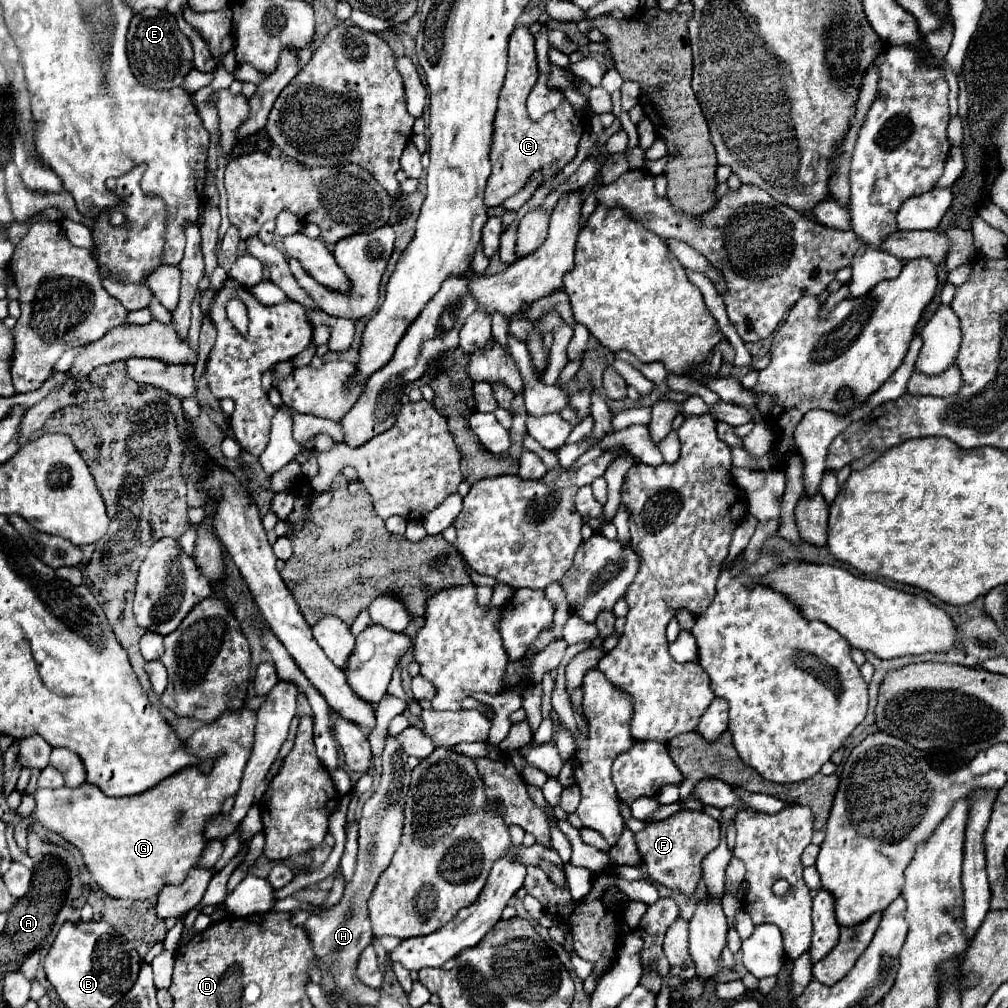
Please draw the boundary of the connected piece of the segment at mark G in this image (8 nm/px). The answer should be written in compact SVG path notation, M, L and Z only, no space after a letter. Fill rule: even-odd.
M249 707L223 711L213 723L197 729L189 739L185 739L185 751L199 761L213 761L209 773L203 773L199 765L191 765L181 769L179 773L169 775L157 787L147 789L145 793L131 797L107 797L97 785L85 783L77 789L61 787L61 789L37 789L35 791L35 811L33 819L43 827L57 831L69 843L77 845L83 853L85 865L99 887L119 899L149 899L159 895L163 885L179 885L191 867L195 867L207 849L209 841L205 841L205 825L221 813L223 803L229 797L237 795L241 785L241 773L245 769L245 761L249 761L249 753L253 751L253 729L255 729L255 711Z

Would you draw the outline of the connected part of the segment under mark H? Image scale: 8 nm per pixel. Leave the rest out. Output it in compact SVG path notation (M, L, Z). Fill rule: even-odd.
M395 735L387 737L385 751L383 751L383 773L379 781L379 789L371 795L371 799L365 803L361 821L359 821L359 855L357 855L357 867L351 883L345 885L345 893L337 907L327 917L311 915L305 923L309 937L313 939L313 951L321 959L321 973L323 973L323 991L331 995L345 995L347 999L355 999L357 1005L377 1005L381 999L381 993L377 989L371 989L357 981L355 977L355 963L361 955L361 951L373 941L371 925L369 925L369 913L367 913L367 899L371 897L371 891L377 883L377 877L381 871L389 865L401 837L401 825L403 825L403 805L405 805L405 793L411 781L411 769L407 767L407 755L401 749Z

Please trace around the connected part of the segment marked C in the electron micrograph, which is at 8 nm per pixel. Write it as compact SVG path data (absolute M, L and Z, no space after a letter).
M519 25L515 27L509 39L509 69L499 95L499 109L495 117L495 137L491 145L493 167L485 189L487 207L497 207L507 197L517 193L535 169L545 169L549 177L553 177L565 163L569 163L575 157L579 143L579 127L581 133L585 133L585 117L577 117L567 101L563 101L557 109L553 109L545 117L541 117L537 123L533 123L527 117L525 99L531 87L535 85L535 79L537 79L537 63L535 63L533 37L529 35L527 27Z

